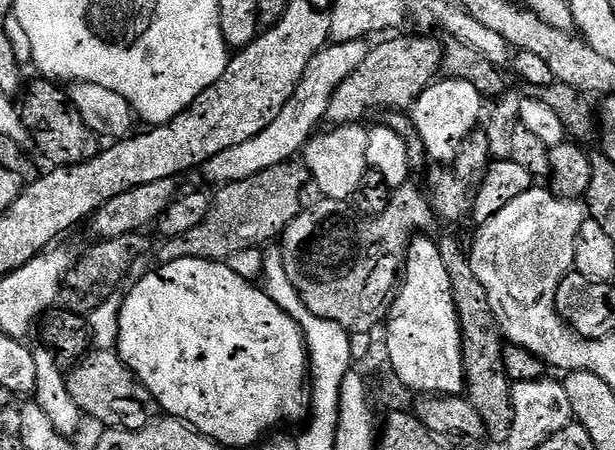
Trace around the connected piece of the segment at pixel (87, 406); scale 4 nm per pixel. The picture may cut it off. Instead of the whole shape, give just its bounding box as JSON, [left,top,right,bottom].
[67,349,160,429]

